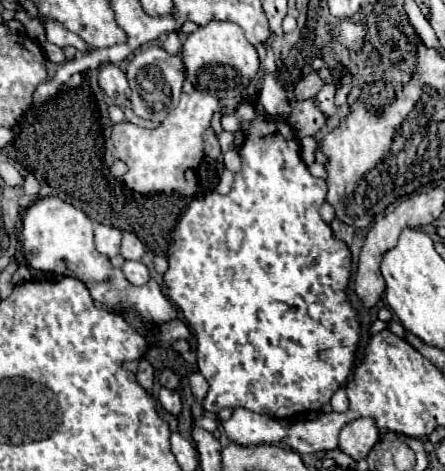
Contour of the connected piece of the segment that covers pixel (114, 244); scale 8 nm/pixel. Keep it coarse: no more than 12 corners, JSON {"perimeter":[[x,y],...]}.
{"perimeter":[[95,227],[95,247],[107,259],[119,253],[121,231]]}

